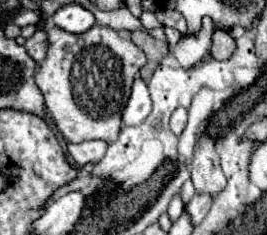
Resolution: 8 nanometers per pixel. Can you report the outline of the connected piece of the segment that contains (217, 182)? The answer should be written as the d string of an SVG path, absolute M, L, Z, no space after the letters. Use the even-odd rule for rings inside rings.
M205 134L199 136L199 142L195 146L191 174L197 194L207 194L211 198L217 198L219 192L223 192L223 188L227 186L227 180L219 166L219 156L215 152L215 140L211 140Z

